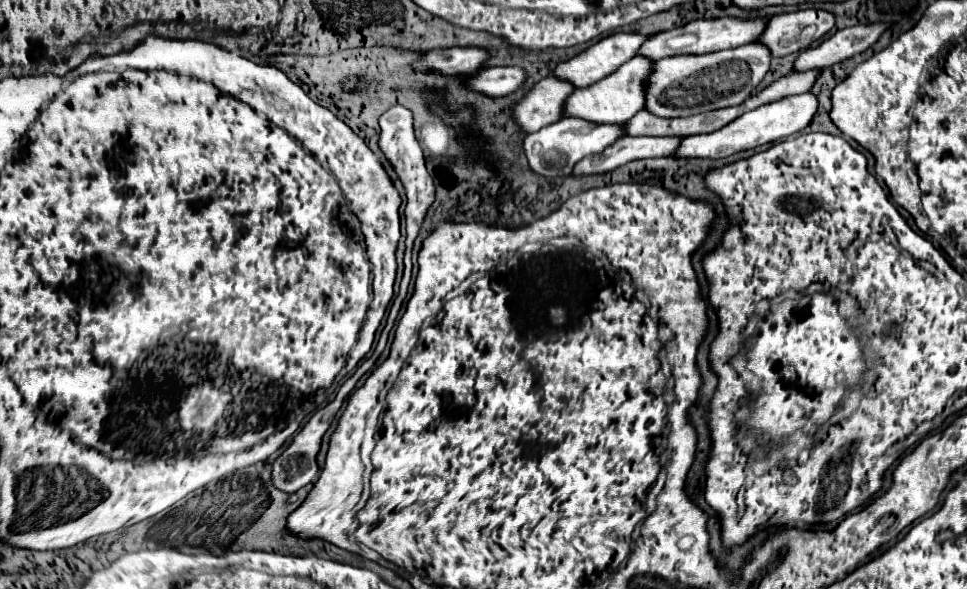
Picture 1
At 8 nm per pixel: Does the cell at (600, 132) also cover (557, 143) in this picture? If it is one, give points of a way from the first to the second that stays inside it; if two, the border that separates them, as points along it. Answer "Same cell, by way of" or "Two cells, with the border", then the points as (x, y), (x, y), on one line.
Same cell, by way of (570, 142)

